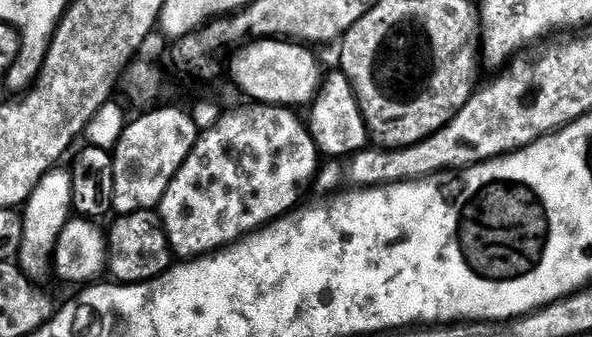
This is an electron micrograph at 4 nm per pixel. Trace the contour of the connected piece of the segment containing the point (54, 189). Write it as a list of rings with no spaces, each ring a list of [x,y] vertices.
[[[56,167],[50,173],[39,180],[33,195],[29,195],[27,204],[22,206],[23,234],[19,244],[19,256],[17,264],[28,281],[38,283],[53,273],[53,258],[57,239],[65,227],[65,223],[71,220],[73,210],[71,207],[71,175],[66,168]]]

